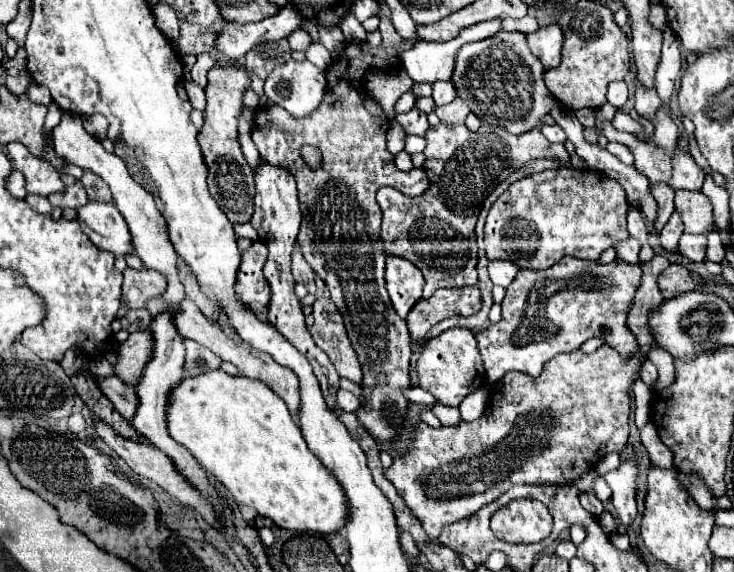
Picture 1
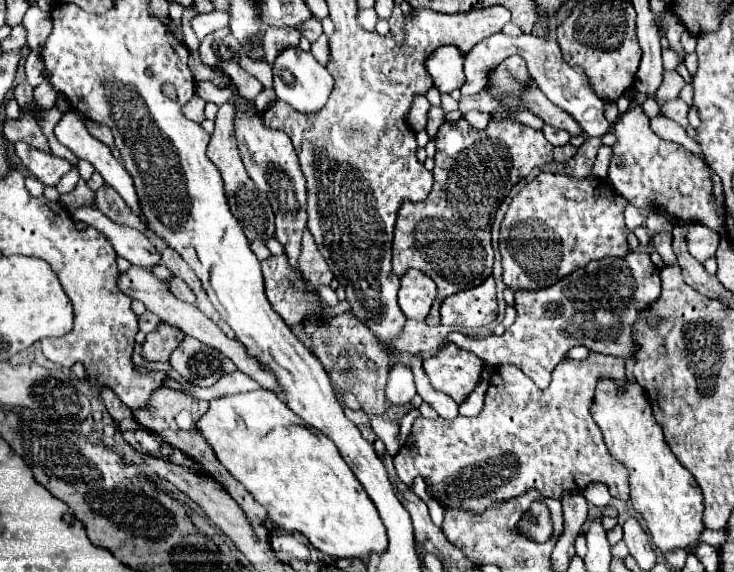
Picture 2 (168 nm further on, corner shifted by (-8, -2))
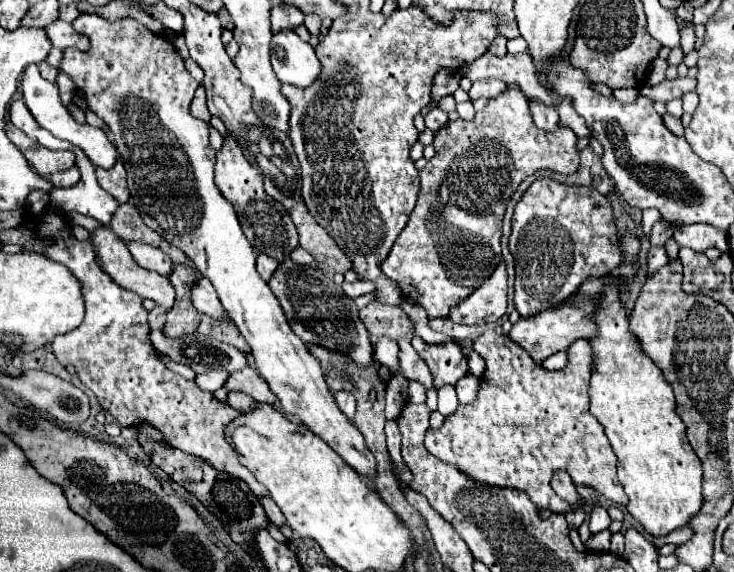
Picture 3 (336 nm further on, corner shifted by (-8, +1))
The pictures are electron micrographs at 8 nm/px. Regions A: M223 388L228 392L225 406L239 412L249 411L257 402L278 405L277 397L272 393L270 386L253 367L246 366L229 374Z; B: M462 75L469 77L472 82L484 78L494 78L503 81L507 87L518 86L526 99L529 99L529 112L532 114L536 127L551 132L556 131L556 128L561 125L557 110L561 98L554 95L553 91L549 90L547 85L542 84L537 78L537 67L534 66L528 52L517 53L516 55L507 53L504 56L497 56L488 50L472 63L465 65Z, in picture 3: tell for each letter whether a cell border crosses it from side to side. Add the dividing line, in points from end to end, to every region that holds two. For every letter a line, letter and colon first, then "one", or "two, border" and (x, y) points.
A: two, border (228, 393), (231, 390), (242, 390), (257, 401)
B: two, border (529, 100), (537, 99), (556, 108)

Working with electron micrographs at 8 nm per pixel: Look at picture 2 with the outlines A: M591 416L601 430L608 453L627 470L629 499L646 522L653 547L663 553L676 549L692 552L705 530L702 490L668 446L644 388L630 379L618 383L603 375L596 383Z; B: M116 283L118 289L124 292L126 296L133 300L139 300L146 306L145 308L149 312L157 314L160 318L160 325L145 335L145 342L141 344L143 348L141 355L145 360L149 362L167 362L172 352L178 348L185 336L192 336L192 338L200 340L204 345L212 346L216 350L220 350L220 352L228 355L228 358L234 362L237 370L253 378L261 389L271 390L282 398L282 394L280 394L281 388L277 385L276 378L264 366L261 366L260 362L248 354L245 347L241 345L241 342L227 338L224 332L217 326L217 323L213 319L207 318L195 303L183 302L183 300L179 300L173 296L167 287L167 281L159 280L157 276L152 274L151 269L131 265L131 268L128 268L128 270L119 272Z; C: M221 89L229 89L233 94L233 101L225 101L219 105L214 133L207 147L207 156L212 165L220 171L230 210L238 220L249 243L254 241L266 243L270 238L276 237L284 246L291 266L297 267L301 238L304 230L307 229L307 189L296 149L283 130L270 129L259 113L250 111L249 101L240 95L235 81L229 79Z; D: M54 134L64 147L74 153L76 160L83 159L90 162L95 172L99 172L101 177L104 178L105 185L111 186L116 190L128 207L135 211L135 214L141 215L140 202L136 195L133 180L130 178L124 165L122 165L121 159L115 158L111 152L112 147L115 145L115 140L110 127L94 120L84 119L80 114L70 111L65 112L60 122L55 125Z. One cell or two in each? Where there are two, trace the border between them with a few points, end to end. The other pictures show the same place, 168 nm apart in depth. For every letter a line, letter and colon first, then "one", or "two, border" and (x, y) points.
A: one
B: two, border (161, 321), (170, 323), (187, 334)
C: two, border (233, 101), (233, 131), (237, 150), (247, 175), (268, 198), (274, 214), (275, 236)
D: two, border (85, 119), (84, 124), (87, 131), (111, 148)

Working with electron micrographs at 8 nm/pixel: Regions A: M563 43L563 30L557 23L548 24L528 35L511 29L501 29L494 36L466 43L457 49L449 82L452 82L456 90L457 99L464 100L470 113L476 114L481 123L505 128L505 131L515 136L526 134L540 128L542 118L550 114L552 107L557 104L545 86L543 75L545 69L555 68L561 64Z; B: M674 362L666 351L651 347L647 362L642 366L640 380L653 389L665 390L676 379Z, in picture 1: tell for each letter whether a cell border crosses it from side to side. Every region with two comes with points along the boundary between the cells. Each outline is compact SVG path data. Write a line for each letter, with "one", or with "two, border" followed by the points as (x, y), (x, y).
A: two, border (527, 35), (527, 46), (541, 62), (544, 69)
B: two, border (647, 362), (650, 362), (657, 371), (657, 378), (653, 387)

